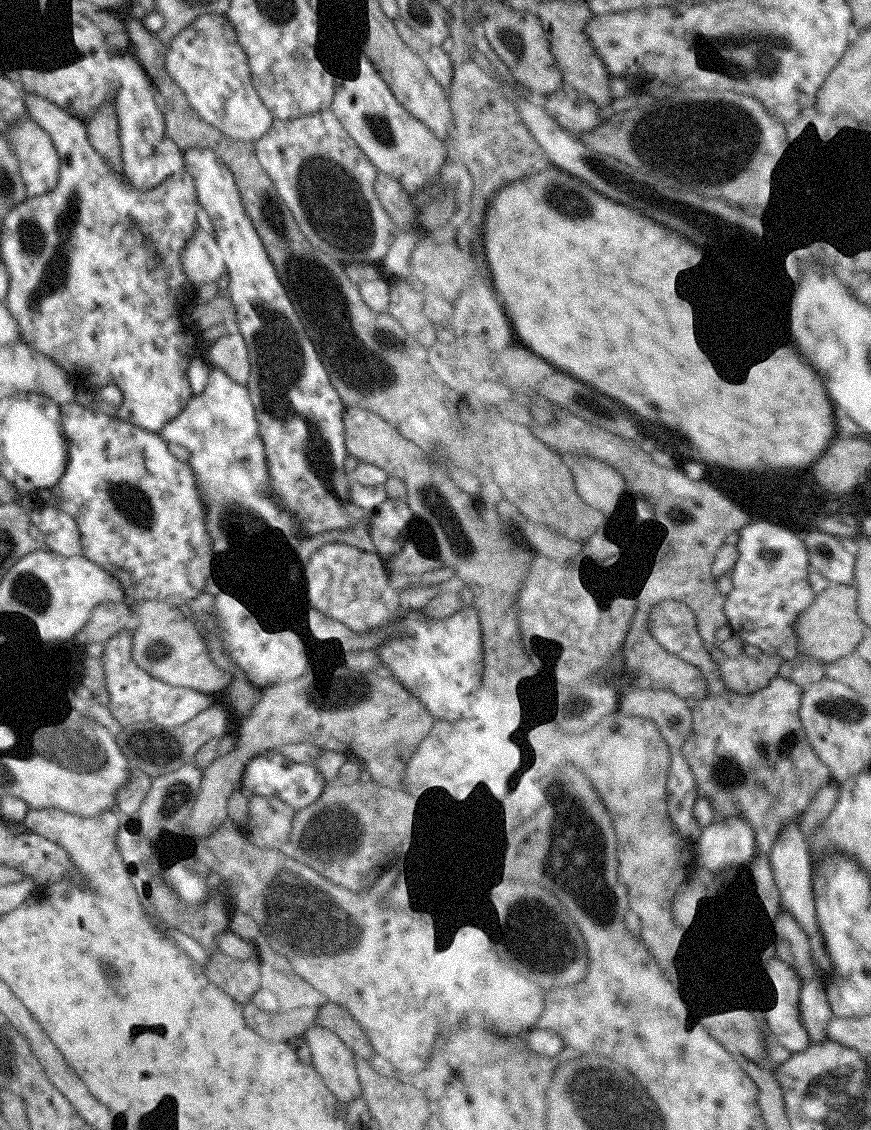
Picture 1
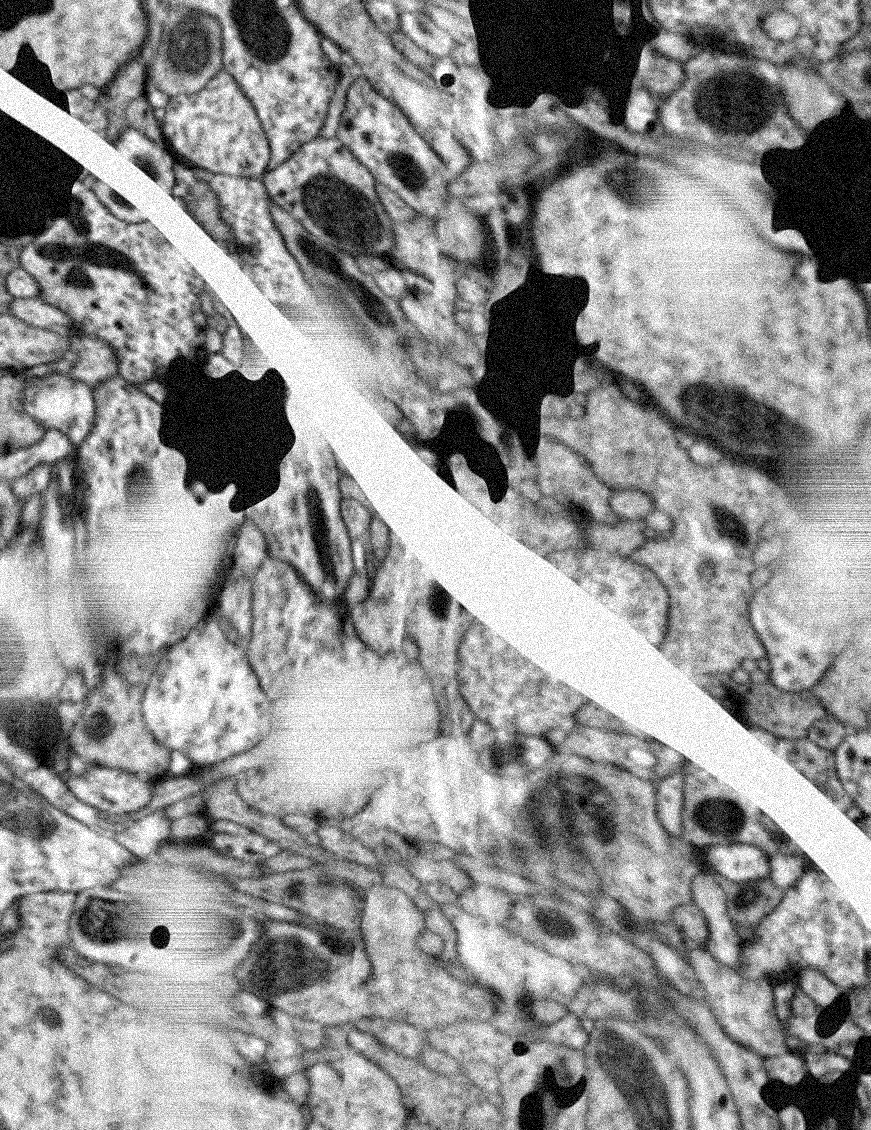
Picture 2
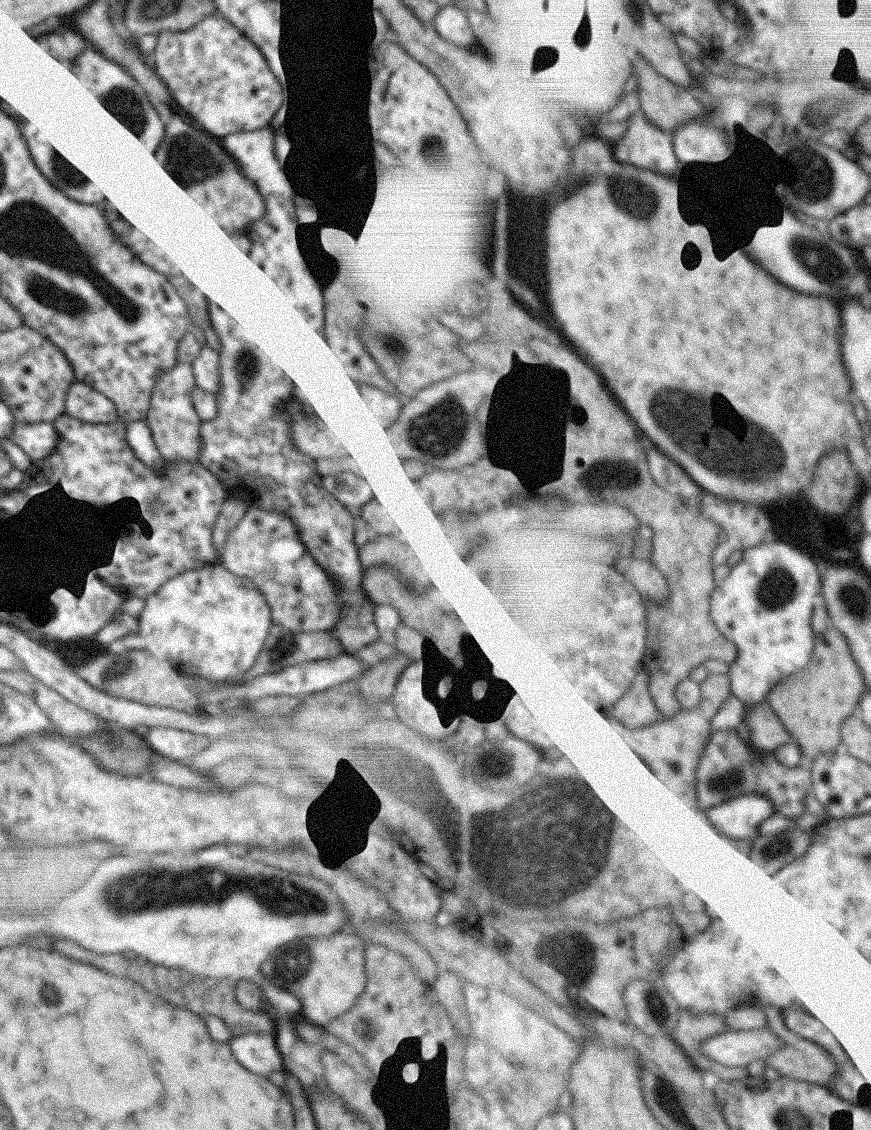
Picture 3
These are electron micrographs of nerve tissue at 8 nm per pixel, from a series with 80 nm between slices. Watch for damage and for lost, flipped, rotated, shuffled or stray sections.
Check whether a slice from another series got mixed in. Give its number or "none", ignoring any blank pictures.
none

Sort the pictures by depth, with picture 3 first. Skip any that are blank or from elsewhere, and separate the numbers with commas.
3, 2, 1

